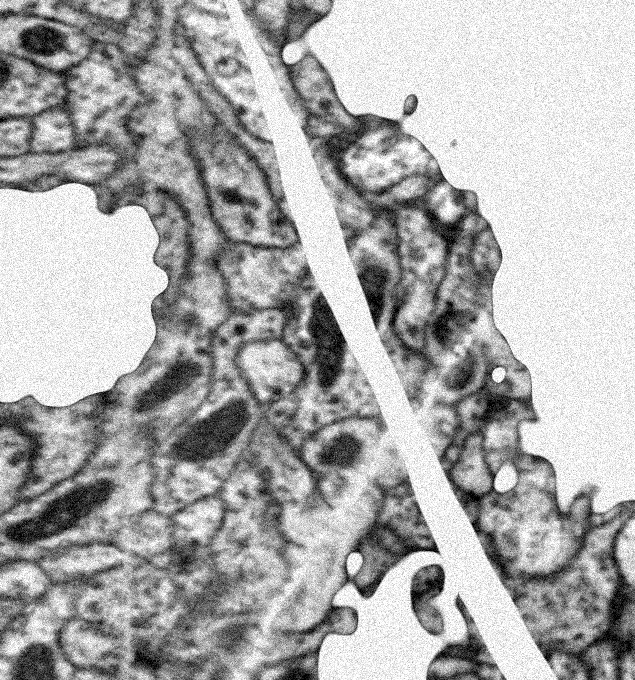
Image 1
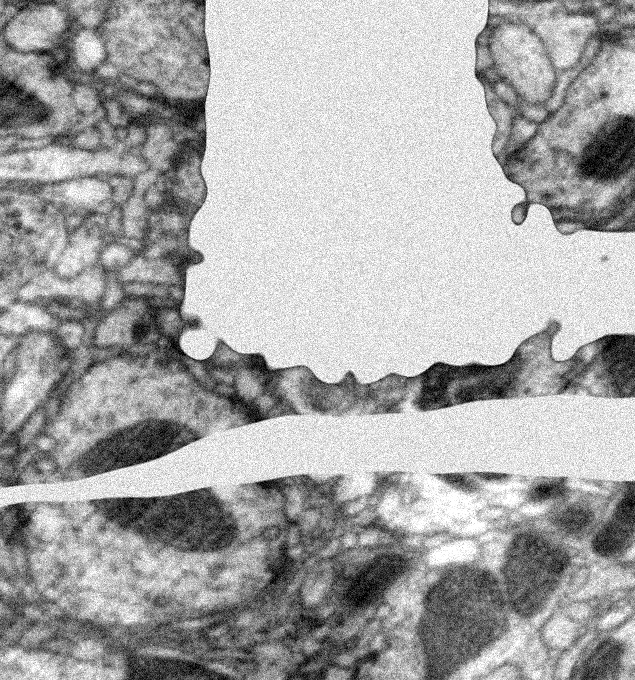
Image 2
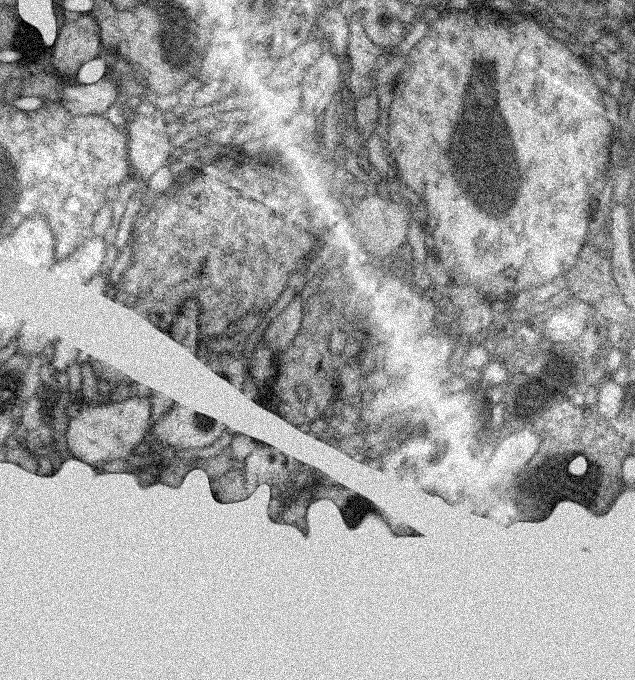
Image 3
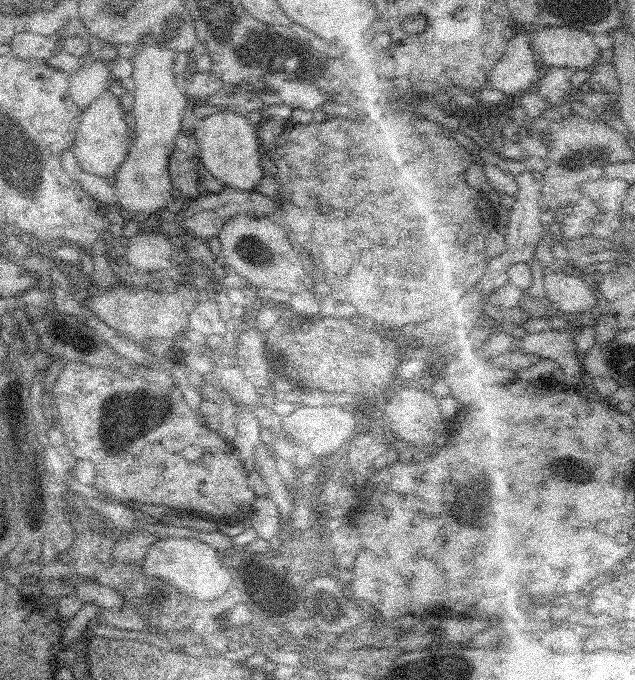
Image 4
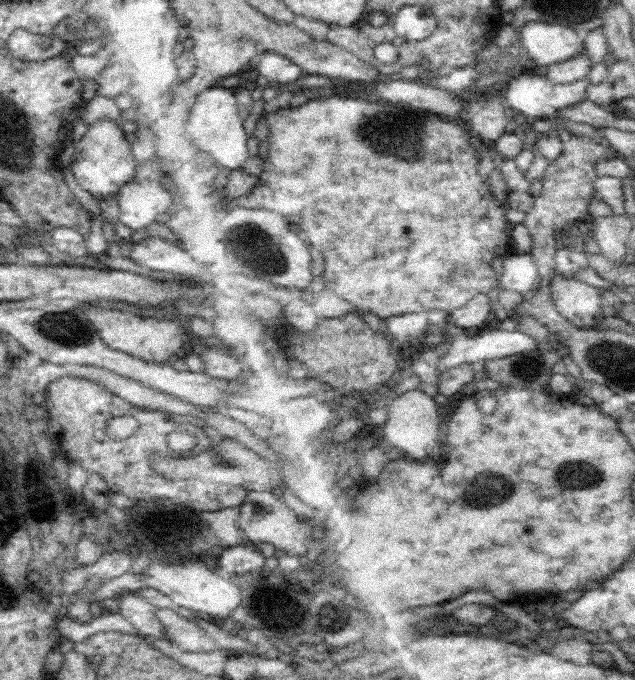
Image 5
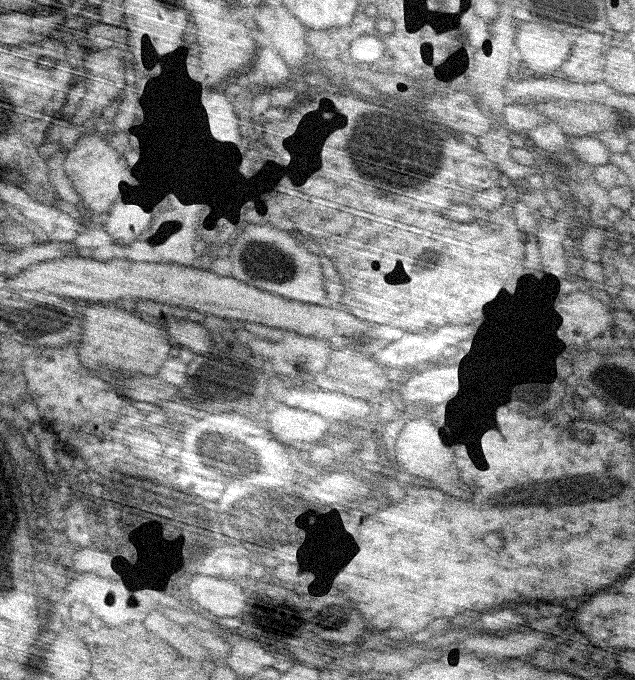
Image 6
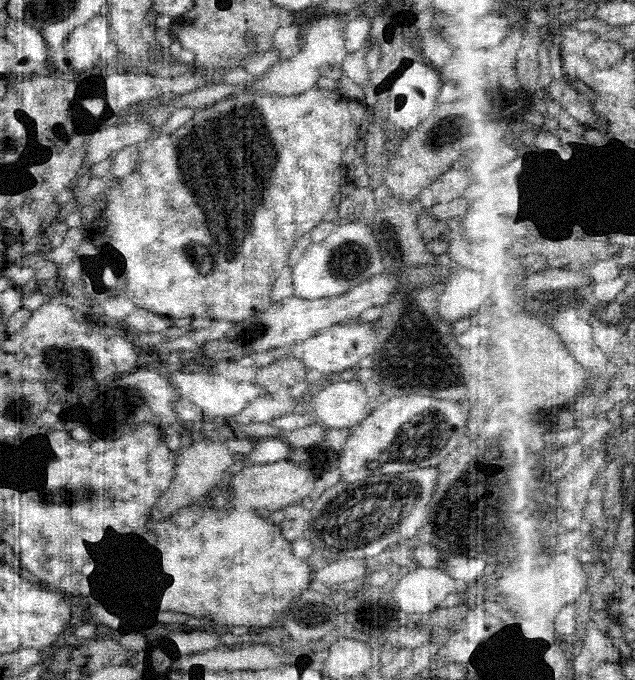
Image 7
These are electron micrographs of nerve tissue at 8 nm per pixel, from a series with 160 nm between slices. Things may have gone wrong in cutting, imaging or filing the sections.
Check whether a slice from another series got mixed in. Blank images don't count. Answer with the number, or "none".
1

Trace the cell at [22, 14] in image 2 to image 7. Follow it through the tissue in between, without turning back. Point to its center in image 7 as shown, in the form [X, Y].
[83, 46]

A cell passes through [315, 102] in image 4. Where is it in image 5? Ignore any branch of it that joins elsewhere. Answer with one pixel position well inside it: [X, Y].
[280, 71]

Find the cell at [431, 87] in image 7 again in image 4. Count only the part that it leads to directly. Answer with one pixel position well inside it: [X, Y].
[227, 142]

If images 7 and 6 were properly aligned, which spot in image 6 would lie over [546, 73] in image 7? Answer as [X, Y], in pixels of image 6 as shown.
[74, 76]

